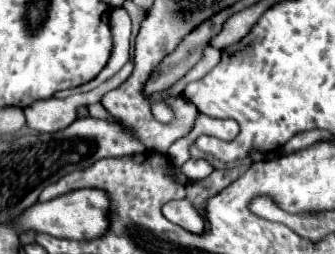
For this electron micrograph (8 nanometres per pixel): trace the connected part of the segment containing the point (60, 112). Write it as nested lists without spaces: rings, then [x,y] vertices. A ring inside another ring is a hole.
[[[129,60],[113,78],[109,78],[95,90],[89,90],[85,94],[73,94],[65,100],[47,98],[47,100],[33,102],[31,106],[25,108],[27,124],[37,132],[59,132],[59,130],[67,128],[75,120],[79,106],[89,106],[89,104],[101,102],[103,94],[107,94],[109,90],[115,90],[119,84],[123,84],[129,78],[131,70],[133,70],[133,62]]]

